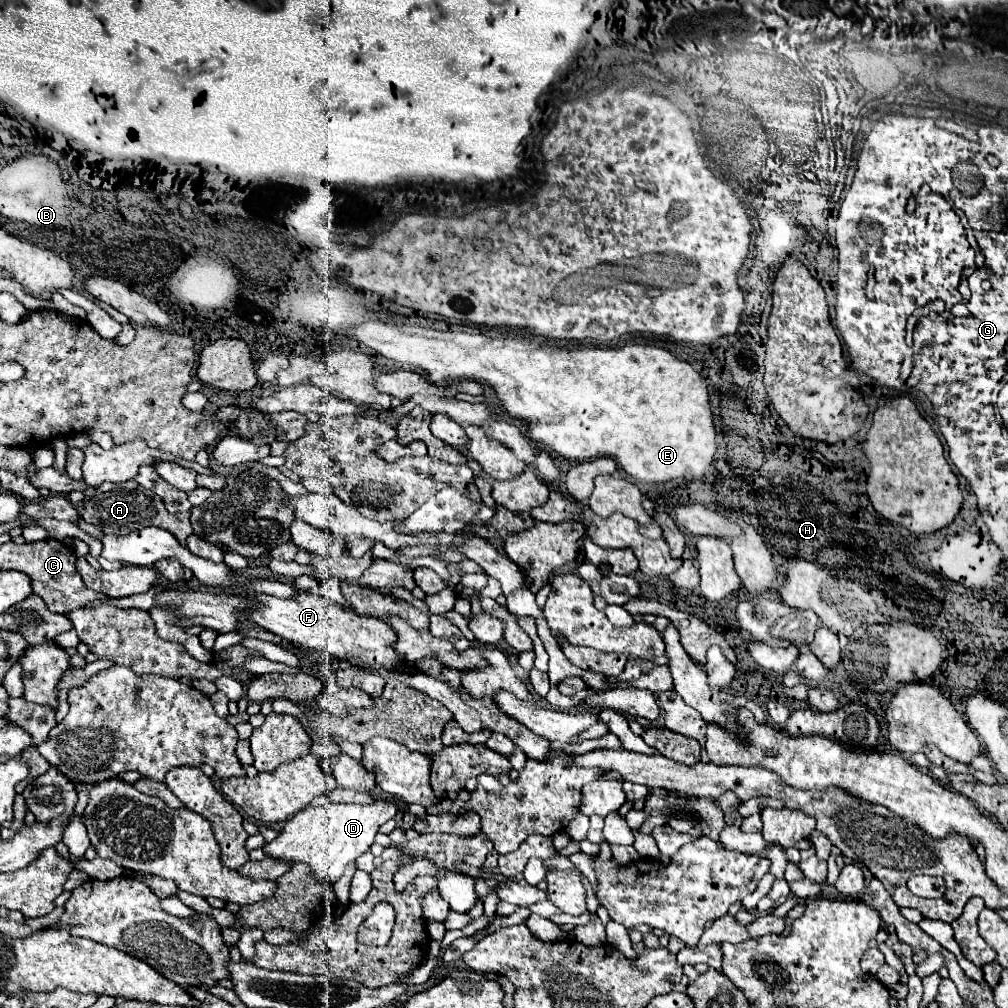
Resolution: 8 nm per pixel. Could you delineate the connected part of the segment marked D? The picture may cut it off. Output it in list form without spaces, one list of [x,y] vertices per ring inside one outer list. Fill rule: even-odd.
[[[377,800],[369,806],[359,804],[327,804],[319,808],[307,808],[287,820],[283,832],[269,844],[263,852],[267,858],[287,860],[291,864],[303,862],[313,868],[311,876],[319,882],[335,884],[343,874],[347,864],[353,864],[359,856],[369,852],[379,826],[395,816],[395,804]]]

